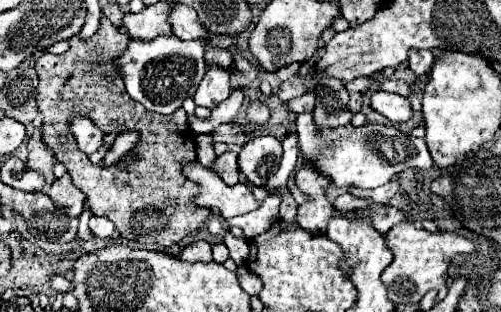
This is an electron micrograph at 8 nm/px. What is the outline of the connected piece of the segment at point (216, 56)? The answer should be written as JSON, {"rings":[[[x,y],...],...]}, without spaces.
{"rings":[[[209,47],[207,53],[205,53],[205,61],[207,61],[207,67],[211,65],[219,65],[221,69],[229,69],[231,63],[233,63],[233,55],[225,49],[217,49],[217,47]]]}

